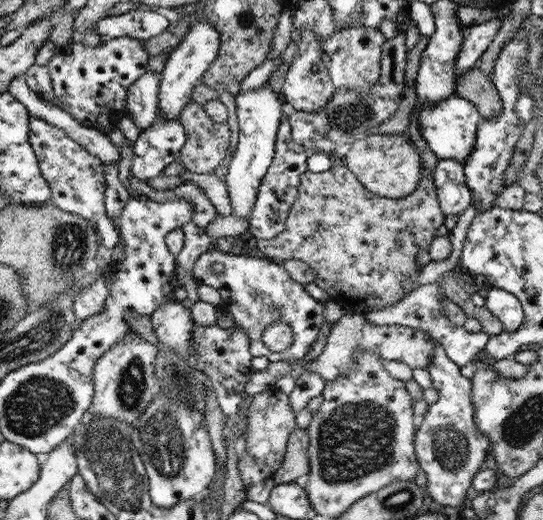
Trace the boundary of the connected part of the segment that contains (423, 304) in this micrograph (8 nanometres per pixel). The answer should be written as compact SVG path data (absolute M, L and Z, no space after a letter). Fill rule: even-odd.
M436 280L410 291L406 297L402 297L400 301L396 301L392 305L374 307L370 311L366 311L362 316L365 317L368 324L374 324L374 326L400 324L424 330L429 336L434 337L440 343L440 346L444 347L446 356L450 360L462 367L480 355L491 335L488 332L472 333L468 332L464 327L451 326L443 316L441 298L444 298L444 294L440 290L440 282Z

